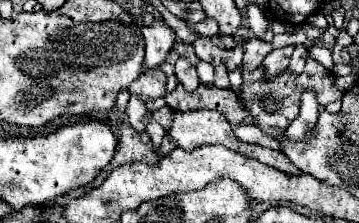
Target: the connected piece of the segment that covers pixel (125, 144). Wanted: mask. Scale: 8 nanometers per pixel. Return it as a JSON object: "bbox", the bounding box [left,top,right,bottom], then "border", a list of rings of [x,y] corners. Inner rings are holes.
{"bbox":[106,120,160,172],"border":[[[124,120],[114,160],[106,166],[106,170],[112,172],[120,164],[128,164],[128,162],[136,162],[136,160],[138,162],[158,162],[160,156],[154,154],[148,146],[144,146],[140,142],[140,134],[134,132],[134,128],[130,128],[130,124]]]}

